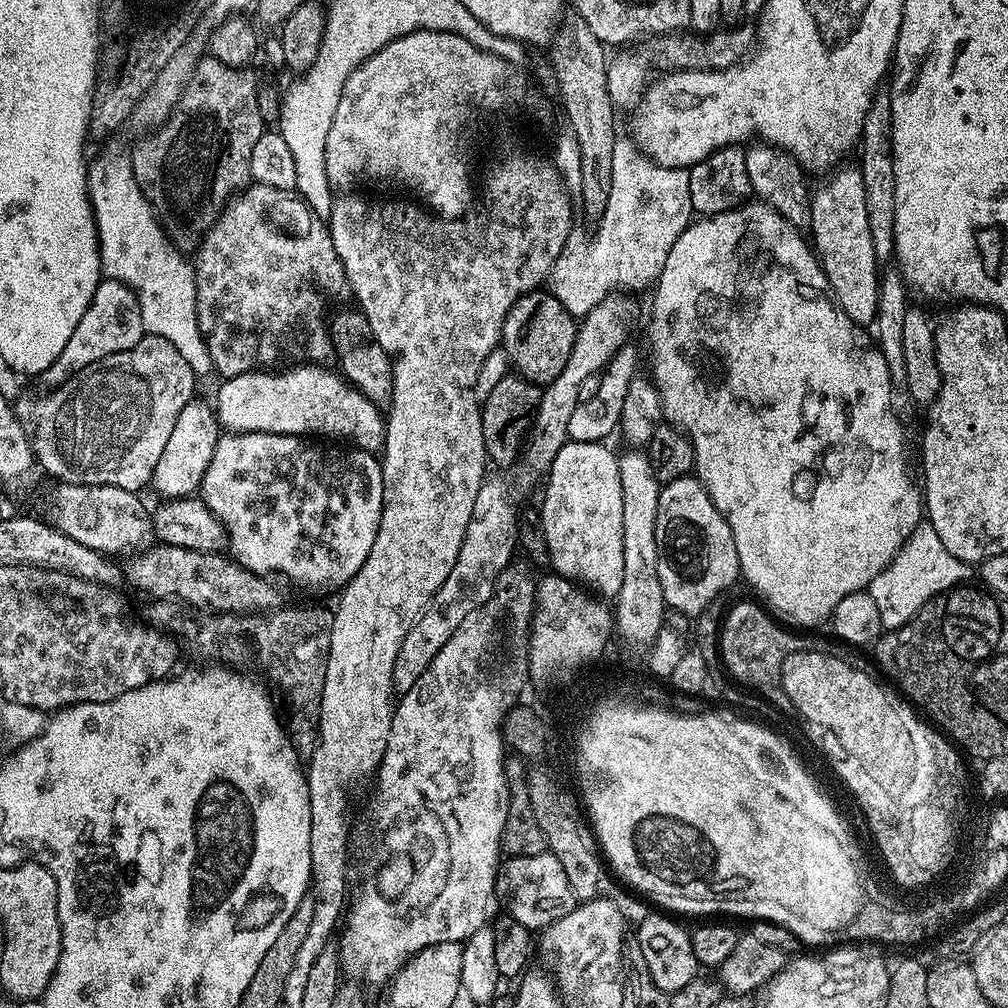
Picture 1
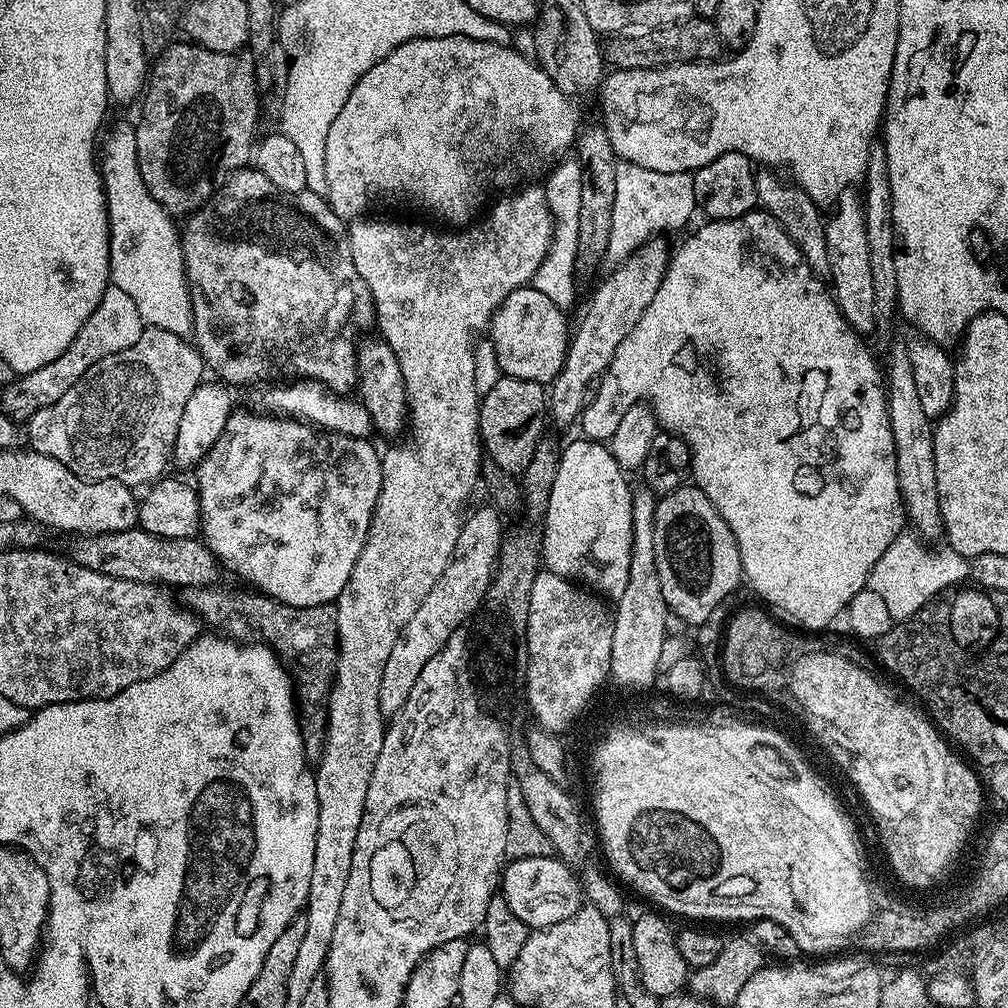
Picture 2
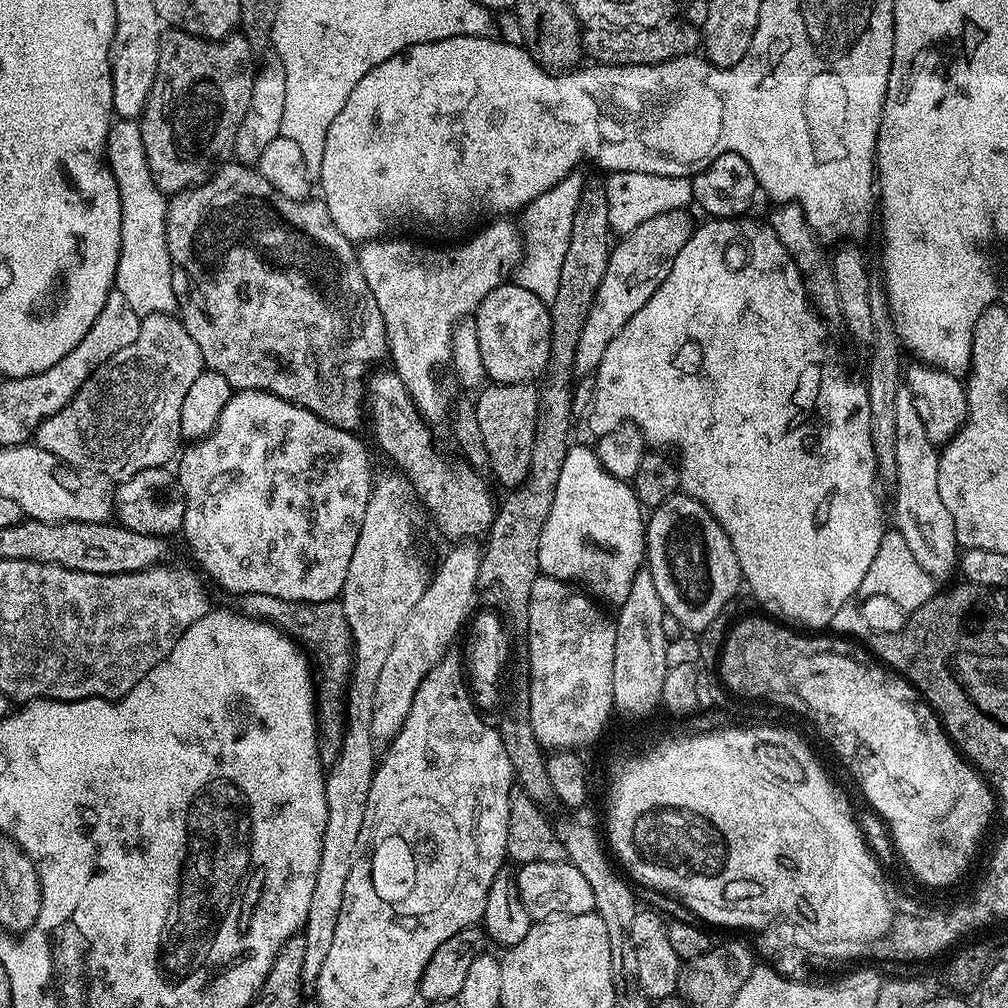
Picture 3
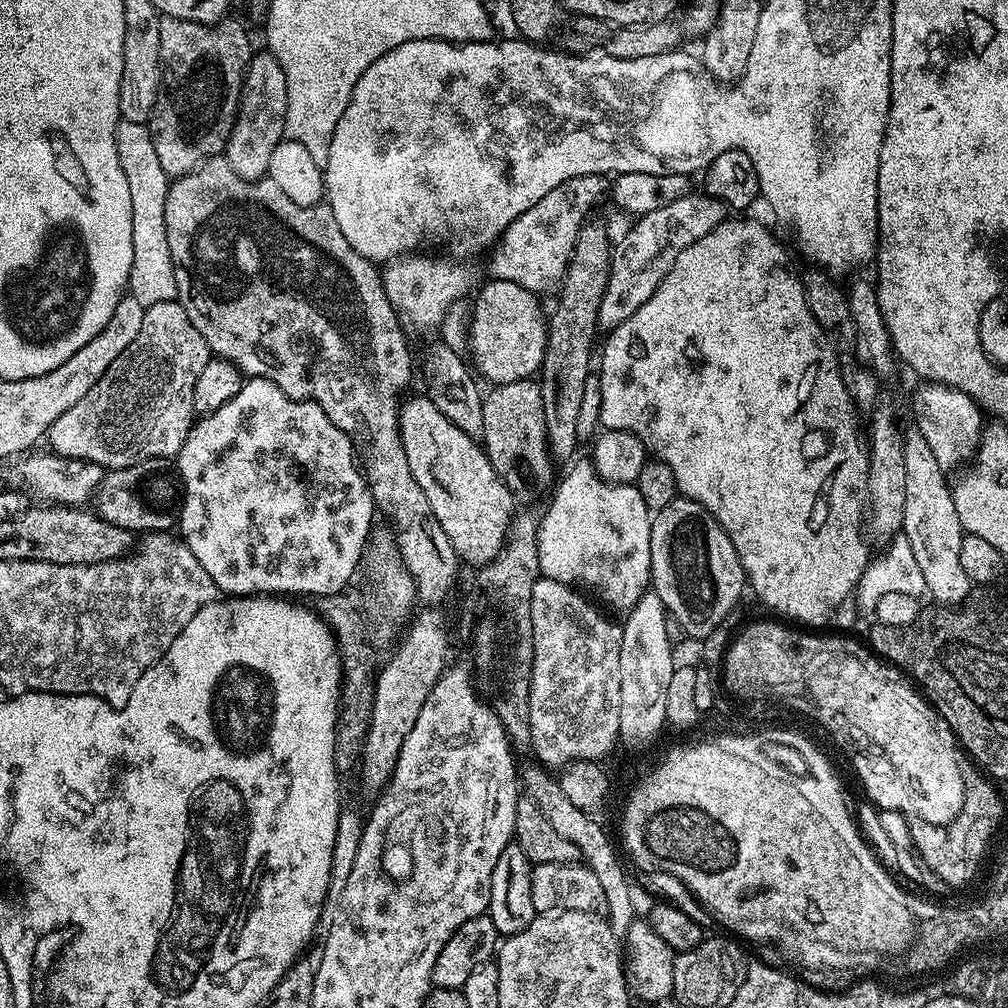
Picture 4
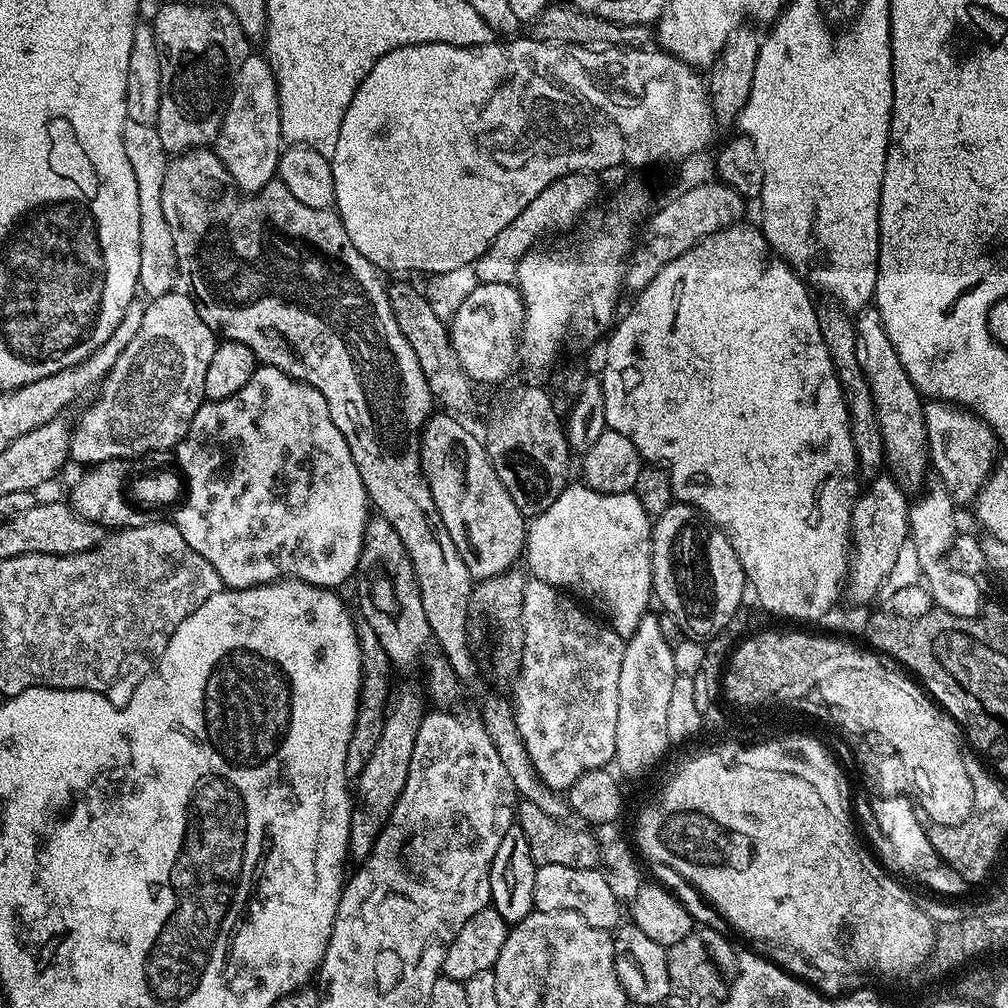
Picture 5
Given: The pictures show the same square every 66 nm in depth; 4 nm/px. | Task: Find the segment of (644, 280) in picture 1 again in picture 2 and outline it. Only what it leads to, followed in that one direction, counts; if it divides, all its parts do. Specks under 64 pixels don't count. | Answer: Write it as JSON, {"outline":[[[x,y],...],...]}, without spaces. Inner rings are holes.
{"outline":[[[617,163],[614,174],[614,214],[610,222],[607,255],[623,260],[647,240],[682,227],[691,218],[692,212],[696,211],[691,172],[659,172],[646,170],[646,166],[637,164]]]}

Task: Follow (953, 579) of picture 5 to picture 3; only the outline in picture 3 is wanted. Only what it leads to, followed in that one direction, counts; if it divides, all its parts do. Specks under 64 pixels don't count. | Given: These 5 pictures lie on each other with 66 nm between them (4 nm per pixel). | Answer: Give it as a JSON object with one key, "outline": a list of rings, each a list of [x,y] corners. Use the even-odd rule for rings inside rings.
{"outline":[[[901,386],[895,399],[895,457],[896,478],[896,524],[895,527],[906,538],[906,546],[918,558],[918,564],[934,578],[948,576],[958,568],[958,545],[954,518],[938,494],[938,445],[926,434],[926,425],[922,422],[914,406],[914,394]]]}

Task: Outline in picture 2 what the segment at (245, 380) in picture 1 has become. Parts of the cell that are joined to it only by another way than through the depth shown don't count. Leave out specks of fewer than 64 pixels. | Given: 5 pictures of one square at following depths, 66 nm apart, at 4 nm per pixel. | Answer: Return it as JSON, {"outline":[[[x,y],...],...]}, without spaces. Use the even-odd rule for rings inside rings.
{"outline":[[[300,378],[295,382],[280,382],[275,386],[265,388],[268,389],[261,394],[261,406],[259,405],[265,413],[286,416],[293,420],[313,421],[325,432],[337,432],[343,436],[364,438],[373,431],[370,414],[366,414],[366,410],[360,404],[359,399],[349,398],[347,395],[338,392],[331,392],[325,384],[320,384],[317,380]]]}

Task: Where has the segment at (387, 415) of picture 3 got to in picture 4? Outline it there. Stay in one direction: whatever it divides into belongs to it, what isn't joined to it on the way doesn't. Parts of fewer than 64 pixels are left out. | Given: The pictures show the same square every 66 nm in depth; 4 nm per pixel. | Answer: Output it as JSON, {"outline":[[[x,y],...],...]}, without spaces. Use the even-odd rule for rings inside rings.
{"outline":[[[427,395],[410,396],[398,408],[400,441],[402,450],[406,452],[406,462],[410,464],[410,474],[414,482],[422,486],[422,494],[426,494],[426,502],[430,502],[430,510],[434,518],[438,518],[442,530],[446,530],[446,538],[450,538],[457,557],[463,563],[465,560],[468,564],[476,564],[475,566],[489,564],[504,549],[504,540],[508,537],[508,525],[512,523],[514,515],[514,507],[512,508],[514,493],[502,482],[487,452],[475,439],[463,433],[454,422],[446,418]]]}

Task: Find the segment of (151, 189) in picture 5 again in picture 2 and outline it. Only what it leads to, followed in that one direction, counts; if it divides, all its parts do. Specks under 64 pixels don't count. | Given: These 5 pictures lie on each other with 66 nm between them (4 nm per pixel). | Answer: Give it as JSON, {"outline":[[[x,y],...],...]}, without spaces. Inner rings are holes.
{"outline":[[[130,123],[116,124],[102,136],[98,148],[98,167],[104,181],[104,197],[108,203],[108,278],[111,287],[123,290],[138,306],[138,314],[150,328],[170,330],[170,334],[192,336],[192,296],[188,293],[188,276],[184,273],[181,233],[172,223],[173,217],[162,207],[142,182],[136,157],[136,130]]]}

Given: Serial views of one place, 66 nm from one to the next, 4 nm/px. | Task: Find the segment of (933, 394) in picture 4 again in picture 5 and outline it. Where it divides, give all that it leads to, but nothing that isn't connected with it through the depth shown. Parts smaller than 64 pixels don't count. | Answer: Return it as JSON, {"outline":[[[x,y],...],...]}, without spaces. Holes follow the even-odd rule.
{"outline":[[[931,400],[924,402],[923,420],[926,426],[927,442],[930,468],[933,473],[940,475],[939,483],[948,491],[957,505],[971,505],[976,499],[976,495],[982,490],[982,486],[987,482],[988,476],[992,473],[996,460],[994,448],[998,446],[998,441],[992,428],[977,414],[961,408],[959,405],[951,404],[948,401]]]}

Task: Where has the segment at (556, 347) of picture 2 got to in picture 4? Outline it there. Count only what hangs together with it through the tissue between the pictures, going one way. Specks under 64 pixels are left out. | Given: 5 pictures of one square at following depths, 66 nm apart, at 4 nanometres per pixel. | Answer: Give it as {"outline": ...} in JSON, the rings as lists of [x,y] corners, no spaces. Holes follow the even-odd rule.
{"outline":[[[493,279],[491,284],[494,291],[501,292],[501,296],[488,300],[492,292],[484,288],[480,292],[484,300],[475,301],[468,331],[471,355],[477,356],[477,366],[488,376],[501,372],[505,381],[535,377],[548,345],[548,325],[545,313],[540,313],[541,301],[514,282]]]}

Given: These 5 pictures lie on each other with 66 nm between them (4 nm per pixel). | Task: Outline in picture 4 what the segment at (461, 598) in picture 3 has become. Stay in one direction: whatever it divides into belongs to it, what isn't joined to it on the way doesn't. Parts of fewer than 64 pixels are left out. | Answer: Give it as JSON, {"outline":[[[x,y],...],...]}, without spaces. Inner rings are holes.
{"outline":[[[428,606],[420,611],[417,611],[411,617],[410,623],[407,625],[407,628],[409,627],[408,637],[404,641],[401,639],[395,645],[395,648],[397,647],[396,653],[385,662],[384,669],[381,667],[375,673],[375,690],[373,692],[372,708],[368,716],[370,717],[368,733],[365,736],[363,733],[362,757],[358,762],[359,769],[364,770],[365,790],[376,792],[375,794],[383,793],[384,787],[388,785],[388,780],[391,778],[392,771],[395,770],[395,764],[398,762],[398,754],[402,754],[402,744],[406,742],[406,734],[410,734],[419,712],[422,711],[422,705],[426,703],[430,690],[436,685],[438,678],[450,664],[450,660],[448,660],[448,628],[444,625],[444,616],[440,613],[441,609],[436,606]]]}

